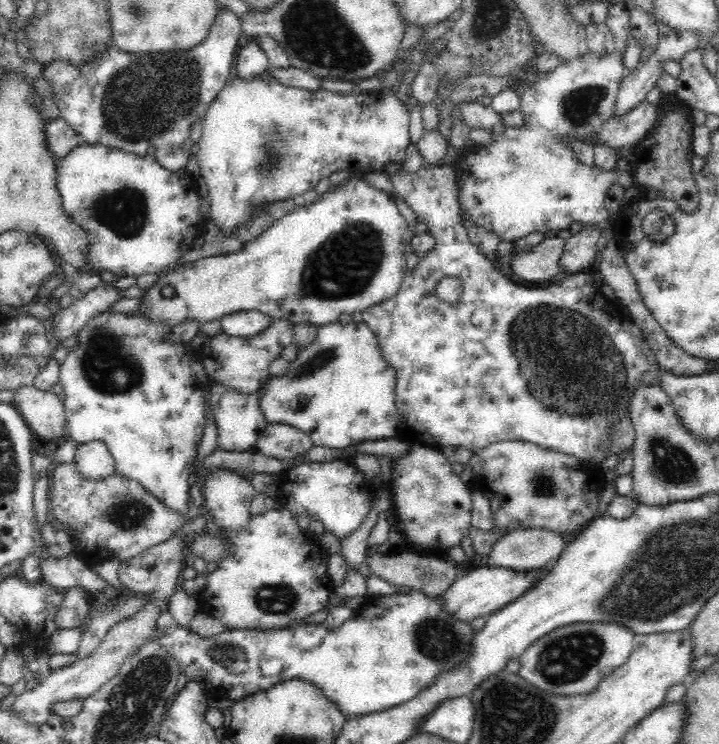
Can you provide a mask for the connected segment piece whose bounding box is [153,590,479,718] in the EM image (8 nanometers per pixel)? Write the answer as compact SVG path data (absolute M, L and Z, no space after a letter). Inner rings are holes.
M422 591L405 594L393 594L383 597L365 596L363 607L353 613L350 620L344 621L337 629L328 631L324 625L298 625L290 629L275 631L255 631L254 629L226 629L211 637L201 638L193 631L180 627L168 610L160 612L156 618L157 636L153 644L161 644L172 654L178 663L179 670L184 672L190 681L196 681L206 694L210 693L222 699L240 701L259 691L268 691L276 684L302 679L314 683L333 704L337 704L342 715L347 718L360 717L371 713L386 711L416 698L422 690L430 688L438 676L446 671L458 670L466 664L472 653L471 642L478 630L479 623L468 620L457 620L451 612L445 610L442 596L426 596ZM272 658L282 661L282 670L272 676L268 666Z

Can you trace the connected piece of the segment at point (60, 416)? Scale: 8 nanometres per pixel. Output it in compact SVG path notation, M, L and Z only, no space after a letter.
M33 384L12 391L11 404L18 409L32 434L48 440L66 435L63 401L53 391L38 390Z

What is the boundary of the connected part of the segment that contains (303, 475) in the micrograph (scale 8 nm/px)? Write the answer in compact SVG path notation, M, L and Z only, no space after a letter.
M350 461L301 462L278 474L277 485L278 499L282 501L283 508L288 509L296 520L299 516L306 516L311 521L318 520L324 525L326 533L333 534L340 539L346 538L358 530L371 509L371 485Z

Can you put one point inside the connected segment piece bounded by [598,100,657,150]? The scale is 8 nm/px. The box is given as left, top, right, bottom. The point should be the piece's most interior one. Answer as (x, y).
(633, 126)

